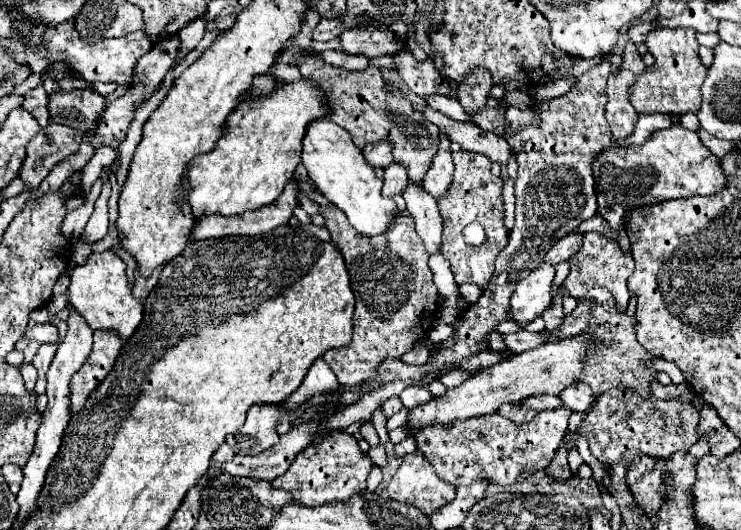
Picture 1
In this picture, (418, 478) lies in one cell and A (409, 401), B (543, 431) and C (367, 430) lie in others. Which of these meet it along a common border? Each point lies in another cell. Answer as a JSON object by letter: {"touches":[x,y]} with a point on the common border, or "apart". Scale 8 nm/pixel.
{"A":"apart","B":{"touches":[434,470]},"C":"apart"}

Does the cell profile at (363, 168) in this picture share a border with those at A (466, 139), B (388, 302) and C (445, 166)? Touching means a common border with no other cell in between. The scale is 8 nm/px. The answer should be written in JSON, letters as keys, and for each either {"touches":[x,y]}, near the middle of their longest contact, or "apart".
{"A":"apart","B":{"touches":[355,228]},"C":"apart"}

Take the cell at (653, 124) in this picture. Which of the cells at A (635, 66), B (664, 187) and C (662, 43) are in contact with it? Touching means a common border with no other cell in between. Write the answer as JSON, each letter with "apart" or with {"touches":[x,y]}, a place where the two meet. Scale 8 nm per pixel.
{"A":"apart","B":{"touches":[647,139]},"C":{"touches":[655,114]}}

